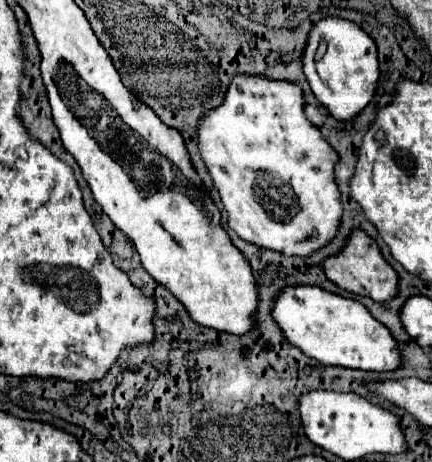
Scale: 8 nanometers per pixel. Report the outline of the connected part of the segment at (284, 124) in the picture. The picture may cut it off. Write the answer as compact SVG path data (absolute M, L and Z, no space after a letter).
M234 76L224 104L200 120L200 154L228 210L228 226L246 242L276 250L284 256L308 258L334 240L342 218L342 200L334 182L338 152L322 138L304 114L304 92L298 84L264 80L262 76Z

